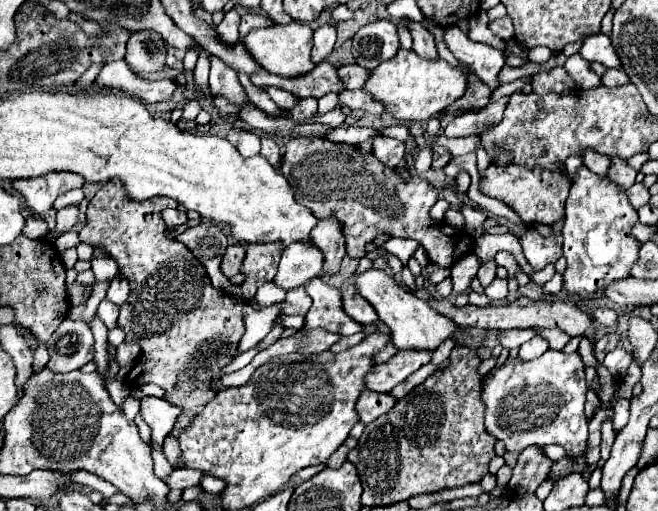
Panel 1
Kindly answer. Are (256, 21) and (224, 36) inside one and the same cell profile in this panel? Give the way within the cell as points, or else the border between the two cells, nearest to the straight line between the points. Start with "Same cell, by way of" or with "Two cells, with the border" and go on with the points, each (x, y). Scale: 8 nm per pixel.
Two cells, with the border (240, 17), (240, 25), (238, 28), (240, 38)

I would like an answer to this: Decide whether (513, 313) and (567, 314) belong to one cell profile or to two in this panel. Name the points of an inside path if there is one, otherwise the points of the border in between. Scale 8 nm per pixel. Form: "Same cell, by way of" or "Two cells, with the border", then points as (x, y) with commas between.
Same cell, by way of (541, 315)

